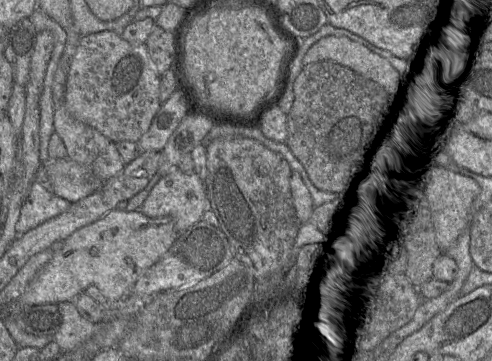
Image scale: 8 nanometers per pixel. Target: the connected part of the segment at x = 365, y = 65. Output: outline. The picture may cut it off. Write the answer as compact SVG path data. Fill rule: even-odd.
M346 36L324 37L308 50L303 58L303 67L320 61L333 61L348 67L361 76L379 84L394 101L402 102L402 82L395 68L388 60L360 43Z

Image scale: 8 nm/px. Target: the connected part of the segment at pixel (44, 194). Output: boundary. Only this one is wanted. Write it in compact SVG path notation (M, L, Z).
M33 182L16 224L17 236L63 214L70 206L67 200L48 191L38 182Z

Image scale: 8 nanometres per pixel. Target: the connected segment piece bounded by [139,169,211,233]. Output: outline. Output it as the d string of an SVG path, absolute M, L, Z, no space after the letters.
M178 169L170 171L158 181L139 209L147 217L172 218L179 233L201 221L207 210L211 209L204 181L195 173L183 173Z

